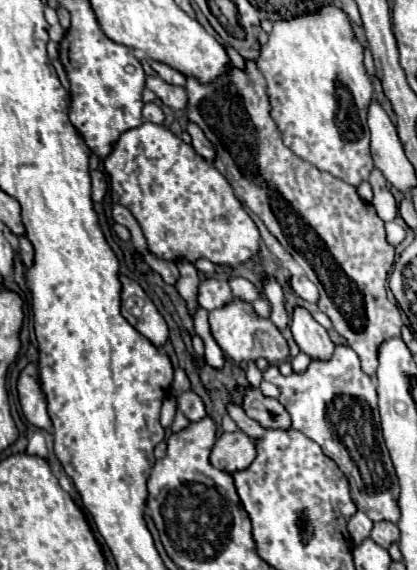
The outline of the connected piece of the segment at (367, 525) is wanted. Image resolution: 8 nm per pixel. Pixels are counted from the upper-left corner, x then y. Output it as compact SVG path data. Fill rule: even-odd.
M356 511L348 523L348 531L352 535L352 541L354 545L358 545L362 539L370 537L370 531L372 531L372 521L362 513L362 511Z

